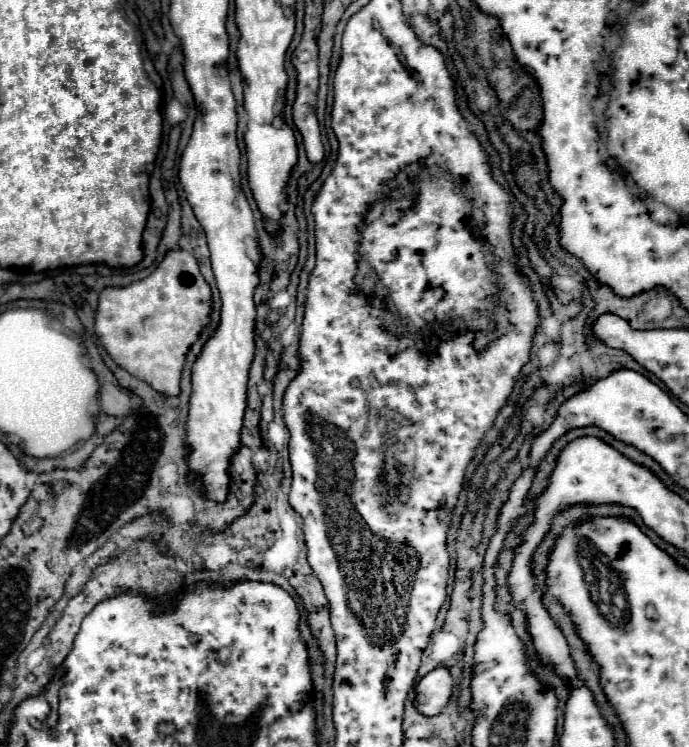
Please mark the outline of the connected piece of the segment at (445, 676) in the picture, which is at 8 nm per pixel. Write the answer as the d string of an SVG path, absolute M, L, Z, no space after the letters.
M438 667L416 683L414 705L422 715L438 715L452 695L452 677L446 667Z

